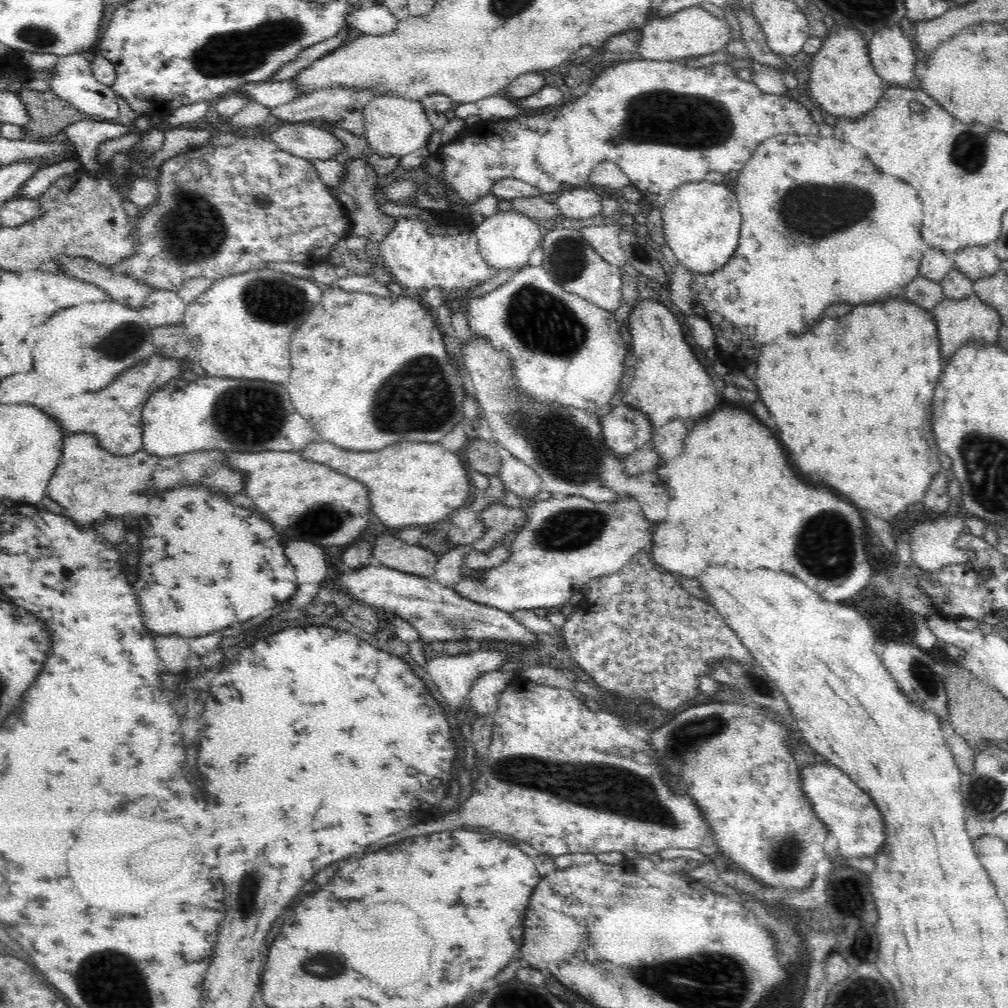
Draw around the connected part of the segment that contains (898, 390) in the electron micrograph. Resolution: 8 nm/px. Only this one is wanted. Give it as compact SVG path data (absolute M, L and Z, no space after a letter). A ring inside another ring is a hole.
M888 300L888 302L868 304L868 306L856 306L854 312L844 320L824 318L810 332L806 332L798 338L792 338L792 340L780 338L774 348L764 348L764 352L758 360L756 388L758 388L760 400L766 404L766 408L770 410L772 418L778 424L778 434L782 434L782 436L778 436L778 440L786 448L790 462L808 482L812 482L816 486L832 488L832 490L844 494L858 508L878 512L878 514L882 514L882 518L886 522L898 524L898 521L894 521L896 516L900 512L906 512L912 504L922 503L935 474L942 471L942 464L938 460L938 446L936 446L934 434L932 434L932 420L930 420L932 410L930 410L930 406L932 406L936 382L943 374L943 370L938 328L931 312L922 309L918 304L908 304L906 300Z

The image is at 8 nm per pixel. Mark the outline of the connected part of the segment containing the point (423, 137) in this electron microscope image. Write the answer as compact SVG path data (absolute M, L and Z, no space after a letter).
M382 94L375 95L374 98L370 99L370 102L366 103L367 106L364 108L364 124L363 129L365 132L365 138L367 139L368 146L373 150L374 153L379 155L388 156L399 156L403 157L408 154L416 152L418 148L426 145L430 135L436 131L432 126L432 123L428 120L422 102L418 100L410 100L408 98L400 98L394 94Z

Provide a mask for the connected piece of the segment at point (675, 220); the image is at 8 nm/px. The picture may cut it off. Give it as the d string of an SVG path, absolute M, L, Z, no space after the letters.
M686 182L661 208L664 238L674 256L692 273L711 273L733 256L740 238L740 210L736 194L722 182Z

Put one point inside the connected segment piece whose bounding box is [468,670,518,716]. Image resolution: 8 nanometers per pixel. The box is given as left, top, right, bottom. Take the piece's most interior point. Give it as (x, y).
(484, 694)

